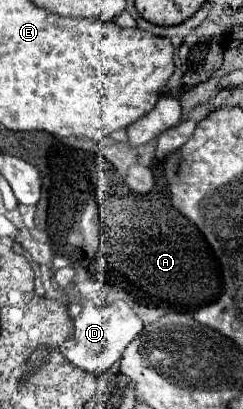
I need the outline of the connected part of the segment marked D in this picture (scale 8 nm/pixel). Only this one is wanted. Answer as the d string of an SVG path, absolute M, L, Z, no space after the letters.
M86 301L82 305L82 313L74 319L74 333L70 339L66 339L60 347L60 353L76 367L90 371L94 375L100 375L102 371L108 371L124 353L126 345L142 331L140 317L124 303L114 301L112 305L98 307L92 301Z

